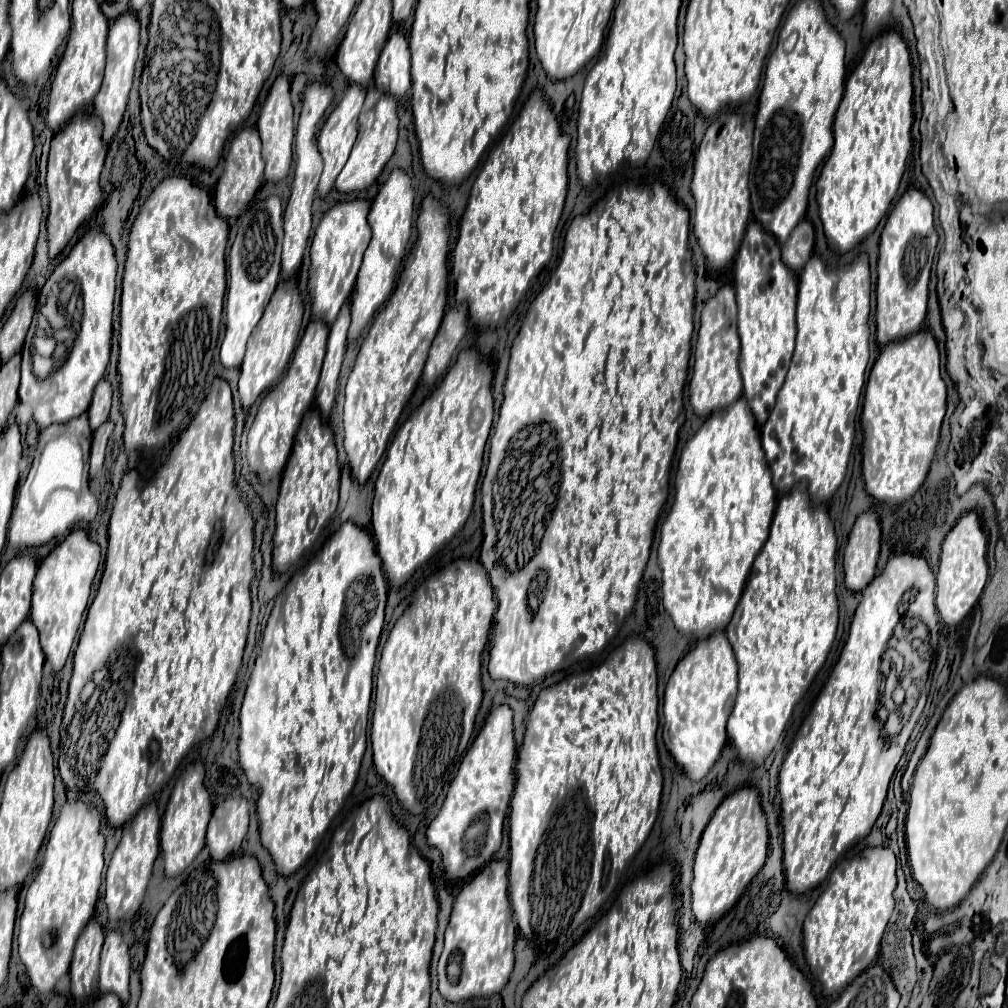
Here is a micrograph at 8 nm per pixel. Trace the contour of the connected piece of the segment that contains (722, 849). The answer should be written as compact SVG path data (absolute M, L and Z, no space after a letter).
M739 788L729 794L715 810L707 824L697 854L695 854L695 878L691 882L691 908L697 922L717 922L729 912L747 884L755 878L767 858L769 834L767 820L761 808L759 792L755 788Z

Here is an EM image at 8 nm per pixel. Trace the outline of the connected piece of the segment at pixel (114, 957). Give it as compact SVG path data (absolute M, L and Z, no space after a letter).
M111 930L105 936L103 952L101 952L101 980L99 988L101 994L115 992L123 1004L129 1000L129 972L131 972L131 960L129 960L129 948L123 942L121 932Z

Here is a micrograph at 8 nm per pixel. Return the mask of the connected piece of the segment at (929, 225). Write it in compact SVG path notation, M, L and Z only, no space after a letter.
M909 188L891 210L881 232L875 314L876 340L880 346L895 338L919 332L923 327L927 314L930 274L939 239L933 214L933 204L929 202L929 198L917 188Z

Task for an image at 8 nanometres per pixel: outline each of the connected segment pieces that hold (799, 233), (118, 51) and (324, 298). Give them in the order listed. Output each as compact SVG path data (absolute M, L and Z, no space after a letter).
M809 220L799 222L799 226L793 230L789 240L783 244L783 262L793 270L801 272L807 260L811 258L815 242L815 230Z
M127 12L119 16L111 26L109 26L109 38L107 38L107 68L105 68L105 80L95 96L95 114L99 112L99 118L103 122L103 140L109 144L113 136L117 134L123 114L127 108L129 100L129 90L133 84L133 72L135 72L135 62L137 62L137 52L139 50L139 20L133 12Z
M351 200L333 206L321 218L313 242L311 242L311 266L309 266L309 292L313 298L311 314L327 322L335 322L341 306L353 292L355 278L363 260L363 252L371 240L371 228L367 224L369 204L365 200Z

